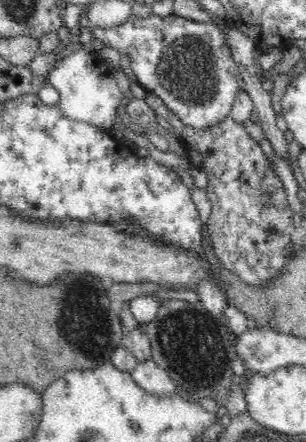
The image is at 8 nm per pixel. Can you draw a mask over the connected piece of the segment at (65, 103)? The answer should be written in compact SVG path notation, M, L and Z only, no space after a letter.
M81 48L71 49L65 53L55 68L47 73L47 83L59 92L58 105L63 113L72 120L90 123L102 127L106 131L117 124L117 108L126 101L121 91L115 87L115 77L105 71L105 62L96 52L88 52Z

